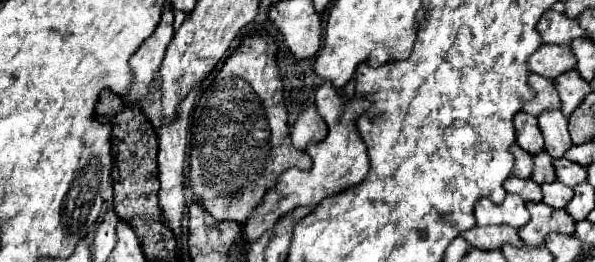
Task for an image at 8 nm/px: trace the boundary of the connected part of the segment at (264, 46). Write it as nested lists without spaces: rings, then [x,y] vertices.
[[[246,35],[244,41],[228,55],[226,63],[222,65],[220,71],[214,73],[214,77],[210,79],[212,83],[202,91],[200,99],[198,99],[198,105],[194,109],[194,115],[192,115],[192,151],[190,151],[190,191],[194,193],[194,197],[198,197],[198,201],[202,201],[202,207],[216,219],[224,221],[224,219],[232,219],[236,223],[244,223],[250,209],[254,209],[262,197],[276,185],[276,177],[280,177],[286,169],[290,167],[300,167],[304,171],[308,171],[312,167],[312,161],[310,161],[310,155],[306,151],[300,151],[300,149],[294,149],[294,145],[290,145],[290,131],[288,131],[288,111],[286,111],[286,105],[284,105],[284,83],[280,79],[280,71],[278,71],[278,61],[276,61],[276,53],[278,53],[278,45],[276,41],[270,37],[270,35]]]

